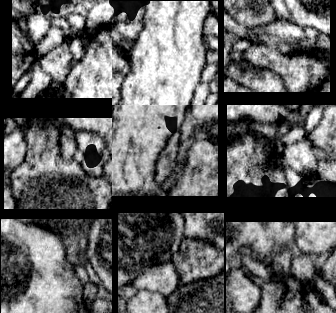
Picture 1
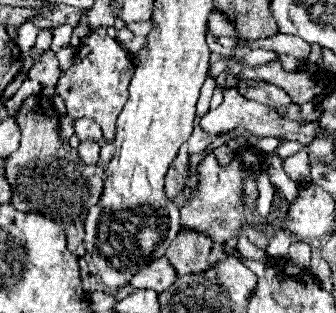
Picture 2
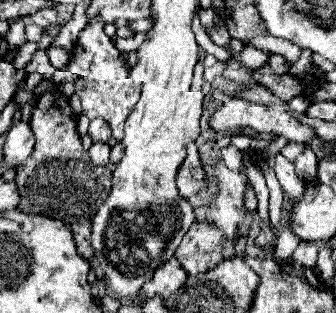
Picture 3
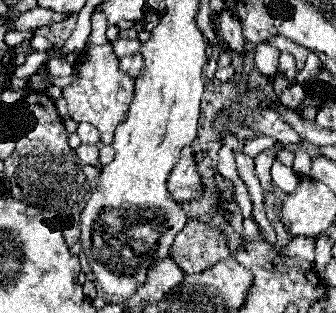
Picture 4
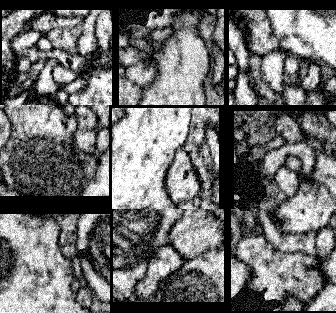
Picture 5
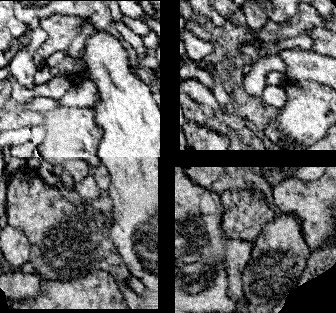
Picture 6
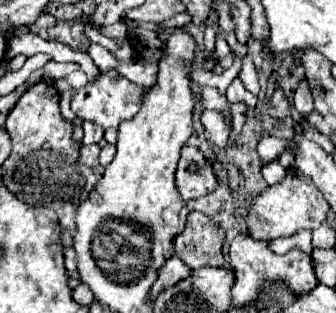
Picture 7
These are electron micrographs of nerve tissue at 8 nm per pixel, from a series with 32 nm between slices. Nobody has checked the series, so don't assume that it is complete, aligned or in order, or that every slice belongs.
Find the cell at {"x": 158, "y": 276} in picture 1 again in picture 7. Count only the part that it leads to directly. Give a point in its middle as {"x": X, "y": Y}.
{"x": 173, "y": 271}

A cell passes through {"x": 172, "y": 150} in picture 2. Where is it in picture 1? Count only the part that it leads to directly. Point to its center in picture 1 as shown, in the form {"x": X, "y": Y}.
{"x": 141, "y": 227}

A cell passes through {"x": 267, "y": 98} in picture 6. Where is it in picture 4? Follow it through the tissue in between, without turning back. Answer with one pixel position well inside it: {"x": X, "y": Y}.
{"x": 284, "y": 178}

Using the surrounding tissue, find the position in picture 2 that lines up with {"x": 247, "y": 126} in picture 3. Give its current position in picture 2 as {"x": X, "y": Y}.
{"x": 242, "y": 127}

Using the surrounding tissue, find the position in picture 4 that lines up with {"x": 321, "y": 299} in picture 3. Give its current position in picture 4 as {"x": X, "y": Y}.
{"x": 318, "y": 297}

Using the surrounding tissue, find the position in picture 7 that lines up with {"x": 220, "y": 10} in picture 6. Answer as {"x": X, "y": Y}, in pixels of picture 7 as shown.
{"x": 279, "y": 73}

